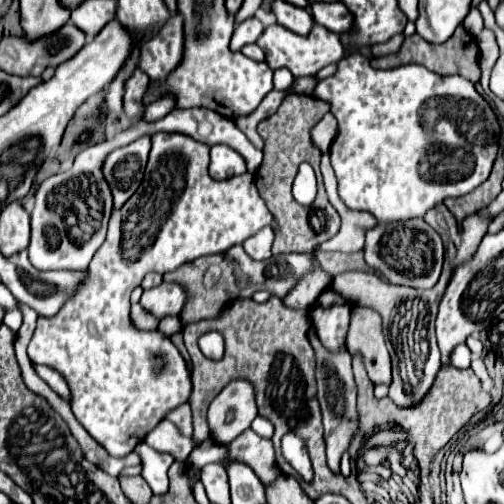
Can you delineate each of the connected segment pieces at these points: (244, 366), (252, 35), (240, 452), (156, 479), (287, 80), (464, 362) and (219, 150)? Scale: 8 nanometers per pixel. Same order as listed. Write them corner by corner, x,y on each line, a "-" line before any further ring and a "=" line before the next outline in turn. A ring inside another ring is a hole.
271,297
267,303
237,299
217,319
201,319
185,325
183,339
193,361
193,391
189,395
189,405
193,409
193,441
205,441
205,433
209,431
205,415
213,397
219,395
229,381
243,377
255,385
259,415
271,419
277,429
285,421
287,431
301,433
309,447
311,463
313,459
325,459
323,423
315,383
315,353
305,337
309,327
311,321
307,311
287,309
281,305
279,297
-
207,331
219,331
225,339
225,355
219,361
203,357
197,347
197,337
=
251,17
251,19
243,21
231,37
231,51
239,51
245,43
255,43
259,39
259,35
263,33
263,29
265,27
261,25
261,21
257,17
=
243,431
235,441
231,441
225,447
227,461
247,463
247,467
251,467
263,483
273,483
281,475
281,469
275,461
275,449
271,439
263,439
255,431
=
139,443
139,447
135,447
135,451
141,455
141,463
143,463
141,475
153,489
153,495
167,493
167,469
175,461
173,455
159,453
159,451
151,449
147,443
=
283,67
279,71
275,71
275,89
289,89
293,83
293,75
=
459,345
453,355
451,355
451,361
455,367
471,367
471,351
467,345
=
217,143
211,147
211,165
209,173
213,179
227,179
233,175
241,175
247,171
245,159
229,145

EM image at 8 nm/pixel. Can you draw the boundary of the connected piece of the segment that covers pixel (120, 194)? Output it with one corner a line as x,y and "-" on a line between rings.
149,135
129,143
127,147
115,149
103,161
103,177
111,187
113,209
123,207
123,203
137,191
143,179
143,169
151,149

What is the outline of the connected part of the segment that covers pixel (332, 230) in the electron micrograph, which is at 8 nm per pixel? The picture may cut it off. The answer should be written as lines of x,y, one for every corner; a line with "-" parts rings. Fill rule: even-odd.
291,93
283,99
281,107
277,109
275,115
263,119
257,127
259,135
265,141
263,147
263,163
255,173
255,181
257,181
257,189
261,193
261,197
265,199
269,211
273,213
273,217
279,221
279,235
275,235
275,243
273,243
273,255
281,255
281,253
311,253
315,251
317,245
321,245
323,241
331,239
333,235
339,233
339,215
337,211
329,205
323,183
321,183
321,171
319,171
319,161
321,161
321,151
317,151
315,143
311,141
309,133
311,129
323,119
325,113
329,113
329,103
323,103
321,99
309,97
309,95
297,95
-
307,161
311,163
311,167
317,173
317,181
319,181
319,193
317,199
311,205
299,205
291,193
291,187
299,165

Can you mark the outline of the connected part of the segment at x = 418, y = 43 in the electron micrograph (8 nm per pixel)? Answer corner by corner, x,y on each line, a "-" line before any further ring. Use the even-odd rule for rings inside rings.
459,27
453,37
441,45
431,45
427,41
423,41
419,35
411,35
411,37
405,37
401,49
393,55
385,55
385,57
377,57
377,59
371,59
371,65
375,69
393,69
393,67
401,67
401,65
407,65
407,63
417,63
417,65
425,65
427,69
431,69
433,73
441,76
457,75
469,79
472,83
479,83
479,71
477,71
477,55
479,55
479,49
477,49
477,41
475,37
471,37
463,27

